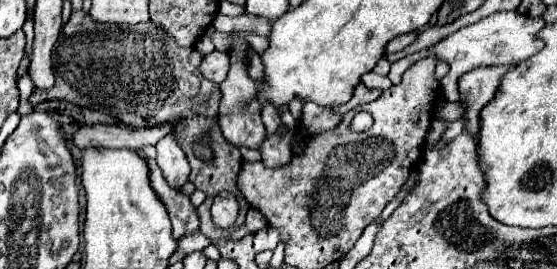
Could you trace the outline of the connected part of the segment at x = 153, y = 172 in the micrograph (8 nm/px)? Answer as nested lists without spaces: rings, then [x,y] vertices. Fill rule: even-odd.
[[[146,158],[146,160],[148,160],[148,166],[150,166],[150,182],[156,188],[158,198],[164,202],[164,206],[166,206],[166,210],[170,214],[172,228],[174,228],[172,236],[176,240],[180,240],[186,234],[194,234],[200,228],[200,218],[198,218],[196,208],[192,206],[190,198],[184,196],[184,194],[174,192],[166,184],[166,180],[162,180],[162,172],[158,172],[156,160],[152,160],[152,158]]]

